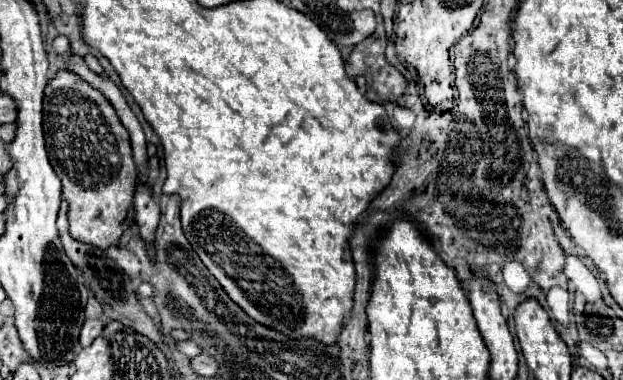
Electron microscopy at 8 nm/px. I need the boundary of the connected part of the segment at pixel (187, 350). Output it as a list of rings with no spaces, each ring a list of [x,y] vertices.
[[[182,341],[180,345],[176,343],[176,349],[178,349],[182,355],[186,355],[188,359],[190,359],[190,357],[194,357],[194,355],[200,355],[200,353],[202,353],[200,345],[196,345],[194,341]]]

